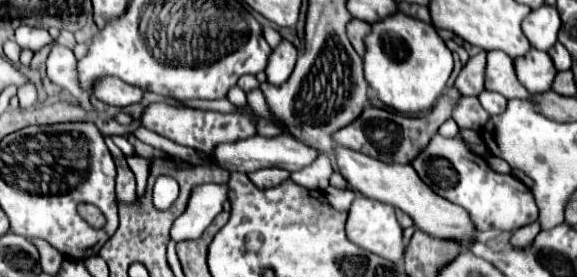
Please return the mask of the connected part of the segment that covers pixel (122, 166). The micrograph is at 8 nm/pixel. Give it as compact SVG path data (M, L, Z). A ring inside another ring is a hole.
M105 137L105 143L117 165L117 199L123 203L131 203L131 201L135 201L135 177L125 163L125 155L121 153L119 147L115 147L111 137Z

